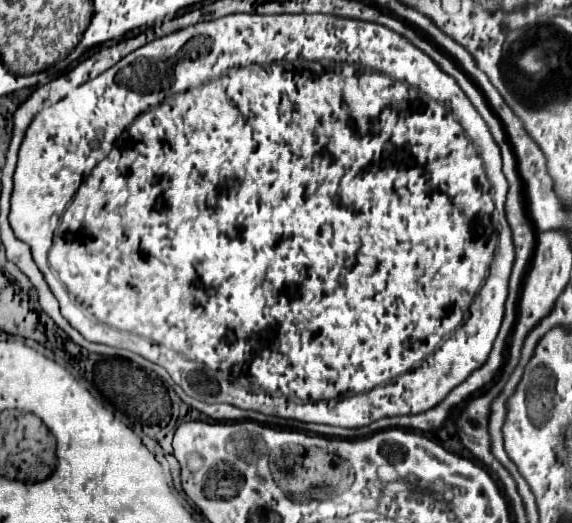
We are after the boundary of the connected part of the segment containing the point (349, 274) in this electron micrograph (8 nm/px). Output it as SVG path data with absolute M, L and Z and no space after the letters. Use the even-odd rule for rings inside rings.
M230 14L230 16L218 18L214 22L202 22L202 24L188 26L184 30L178 30L174 34L156 38L156 40L140 46L138 50L124 56L110 70L102 72L98 78L74 88L66 98L62 98L54 106L38 112L38 116L34 116L32 124L26 130L24 140L20 144L18 164L16 164L16 172L14 172L14 190L12 190L12 198L10 198L12 206L10 206L8 220L10 220L10 226L16 234L16 238L20 238L22 242L26 242L30 246L36 266L44 274L52 294L60 302L62 316L86 340L106 344L106 346L126 348L130 352L144 356L146 360L166 368L168 374L172 376L172 380L178 386L182 386L182 390L188 396L208 402L208 404L226 402L236 408L256 410L262 414L292 418L292 420L300 420L300 422L316 422L316 424L342 426L342 428L360 428L360 426L372 424L374 420L380 420L386 416L404 416L404 414L426 412L426 408L432 408L434 404L438 404L438 400L442 400L442 396L446 396L446 392L456 388L462 380L466 380L466 376L470 376L470 372L474 372L476 368L480 368L486 362L486 356L490 354L492 342L502 324L504 302L506 302L506 294L508 294L508 278L510 278L512 262L514 262L514 246L510 240L510 228L506 224L506 216L502 212L498 212L498 208L494 208L494 182L504 184L504 178L500 148L496 146L494 138L490 136L486 122L480 118L480 114L470 104L466 94L458 88L456 80L450 78L448 74L444 74L430 56L426 56L422 50L418 50L406 38L398 36L396 32L388 30L386 26L362 22L362 20L326 16L326 14L278 14L278 16ZM294 60L302 60L302 62L328 60L328 62L348 62L348 64L318 64L318 62L302 64L302 62L294 62ZM58 220L60 220L60 224L56 230L56 266L52 266L58 275L54 276L55 274L50 271L50 264L48 264L48 252L53 244L54 222L58 222Z

